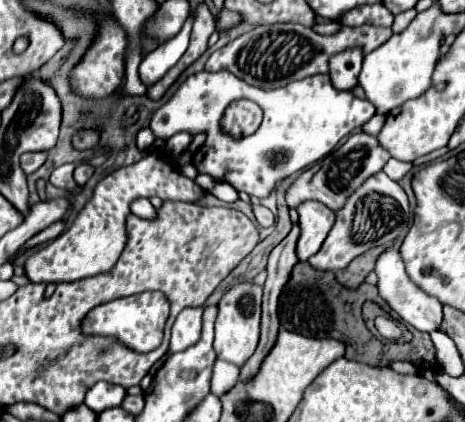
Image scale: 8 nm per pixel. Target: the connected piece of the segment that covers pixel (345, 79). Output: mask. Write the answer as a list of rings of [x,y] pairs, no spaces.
[[[360,46],[334,54],[328,60],[328,66],[330,66],[328,76],[334,88],[338,88],[340,92],[354,90],[354,86],[358,84],[358,72],[362,68],[362,60],[364,60],[364,52]]]

